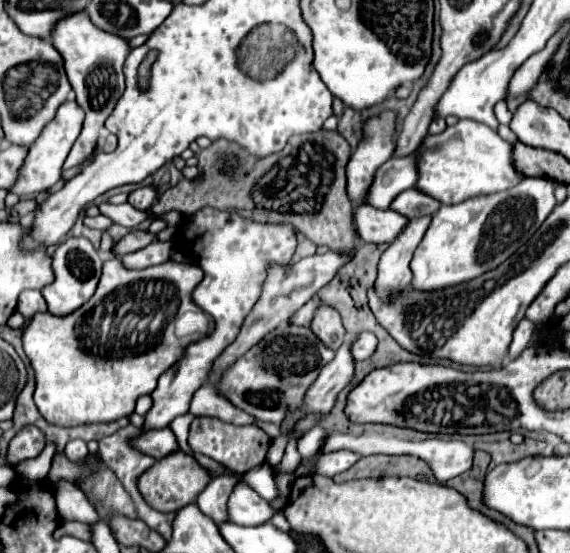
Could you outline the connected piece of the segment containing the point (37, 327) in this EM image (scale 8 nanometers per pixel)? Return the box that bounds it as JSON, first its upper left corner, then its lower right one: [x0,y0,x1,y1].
[22,258,202,426]

